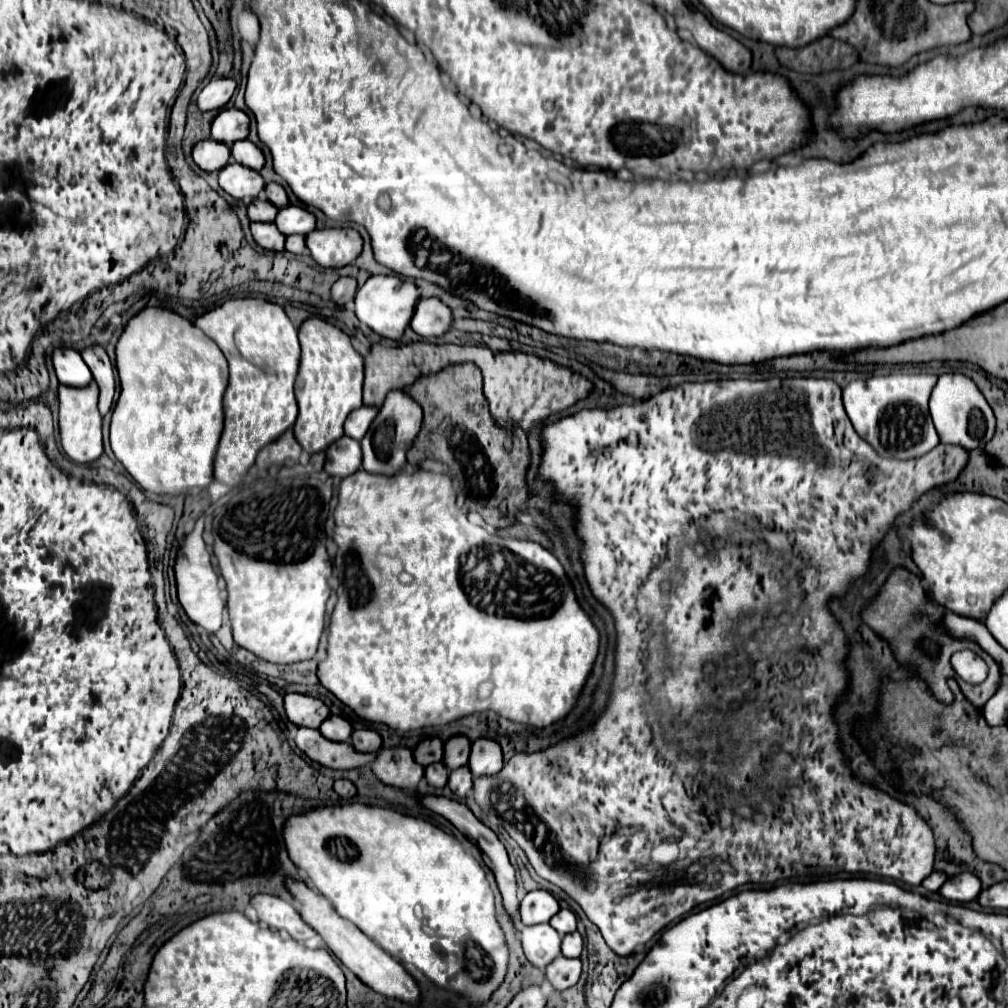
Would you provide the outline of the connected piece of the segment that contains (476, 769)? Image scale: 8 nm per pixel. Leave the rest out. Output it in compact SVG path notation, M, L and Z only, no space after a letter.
M477 739L471 745L469 769L473 775L495 775L503 769L503 753L497 741L493 739Z

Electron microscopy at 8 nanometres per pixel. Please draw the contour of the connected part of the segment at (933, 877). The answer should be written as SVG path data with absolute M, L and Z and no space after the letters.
M933 871L927 879L923 879L921 885L923 885L927 891L939 891L939 887L945 883L945 879L947 879L945 873L937 873L937 871Z

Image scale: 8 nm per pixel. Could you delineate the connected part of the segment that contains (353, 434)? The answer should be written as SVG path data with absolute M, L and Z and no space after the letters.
M359 407L359 409L355 409L349 417L347 417L347 421L345 421L345 435L349 435L351 439L357 439L357 441L361 441L363 439L363 435L367 433L367 429L369 429L369 425L373 423L373 419L377 417L377 407Z

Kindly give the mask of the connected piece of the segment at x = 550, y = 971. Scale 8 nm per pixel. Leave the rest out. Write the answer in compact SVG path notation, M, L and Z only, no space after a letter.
M557 957L547 967L547 979L557 991L565 991L565 989L577 985L579 977L581 977L581 959Z

